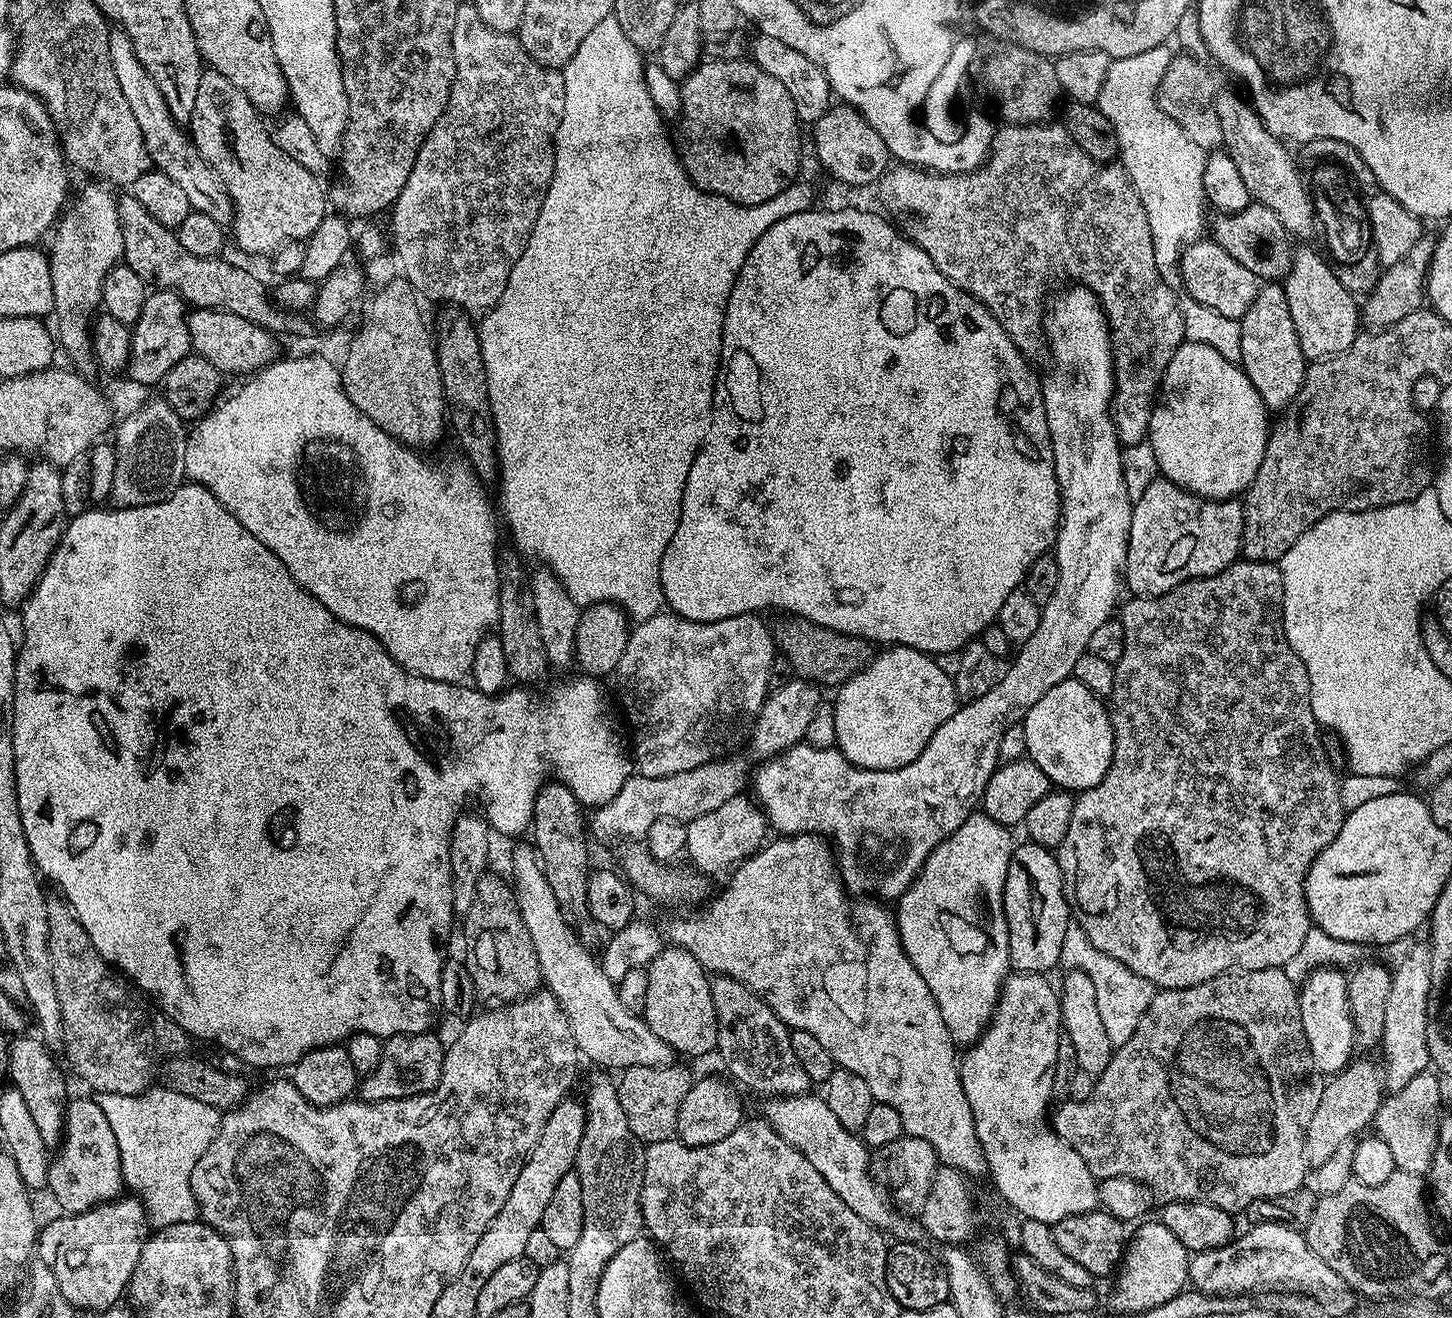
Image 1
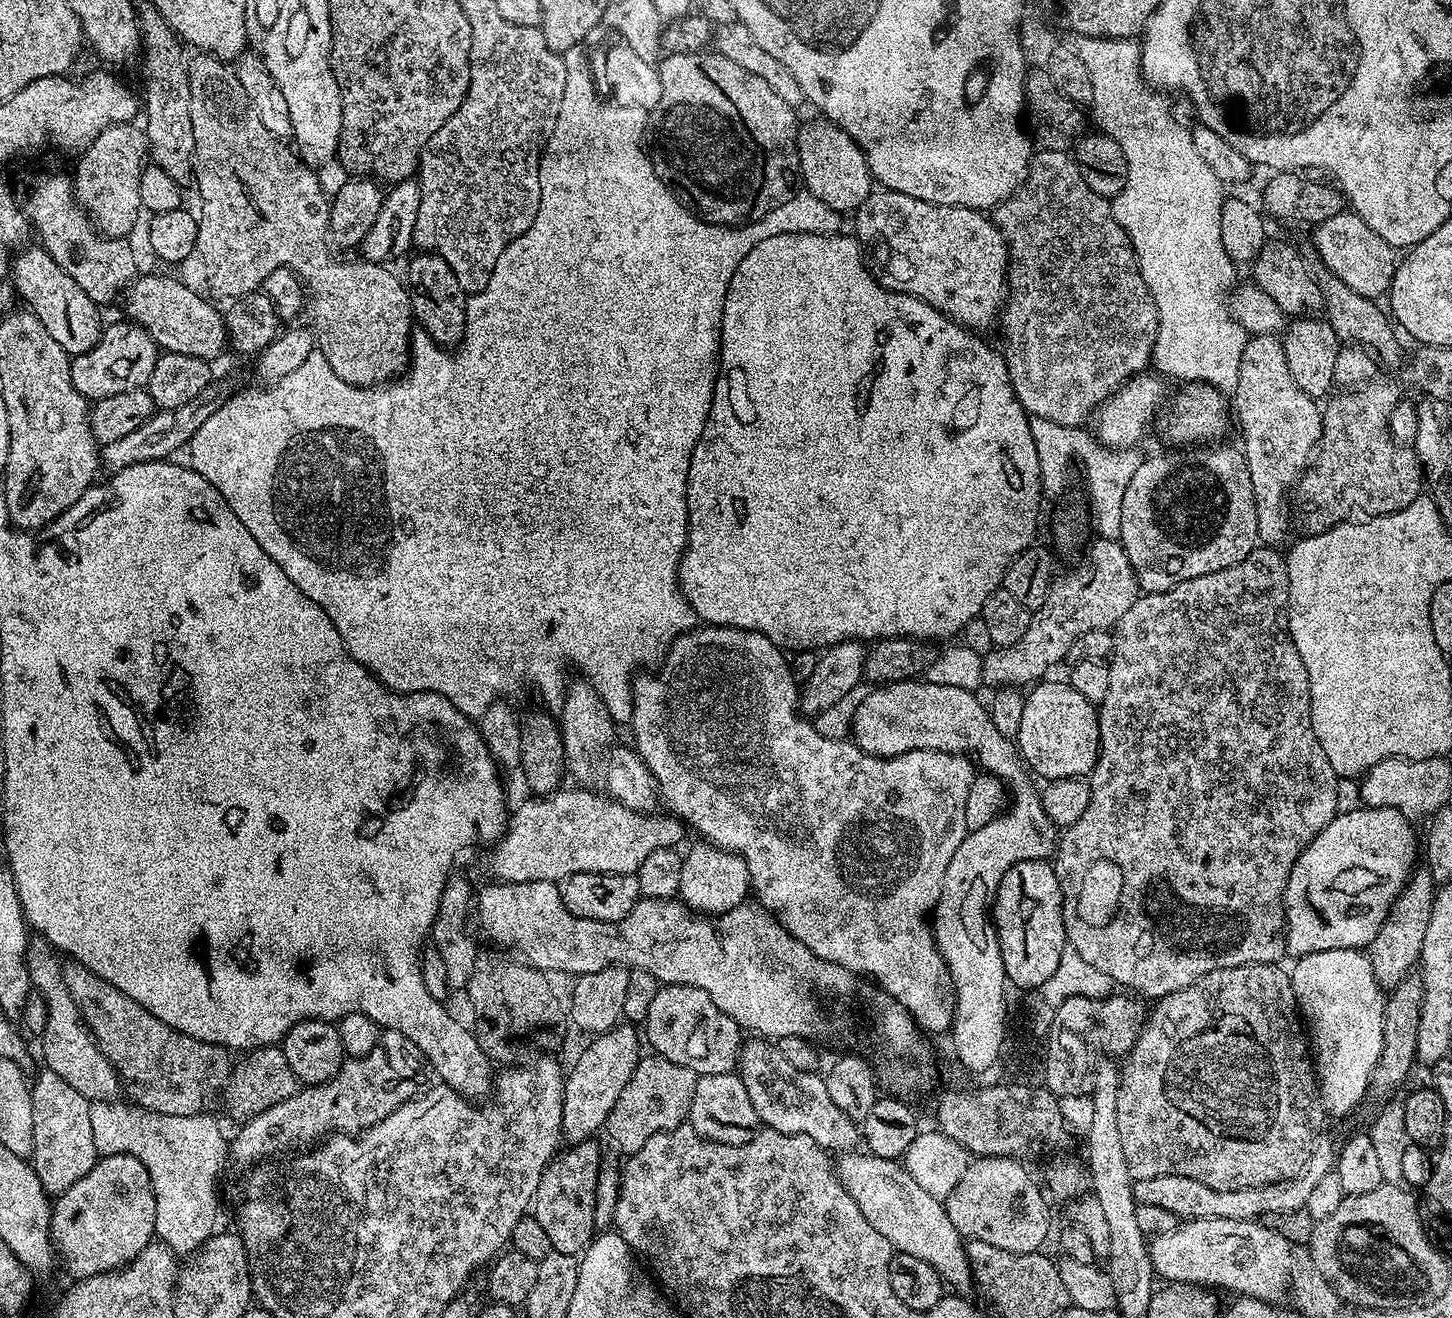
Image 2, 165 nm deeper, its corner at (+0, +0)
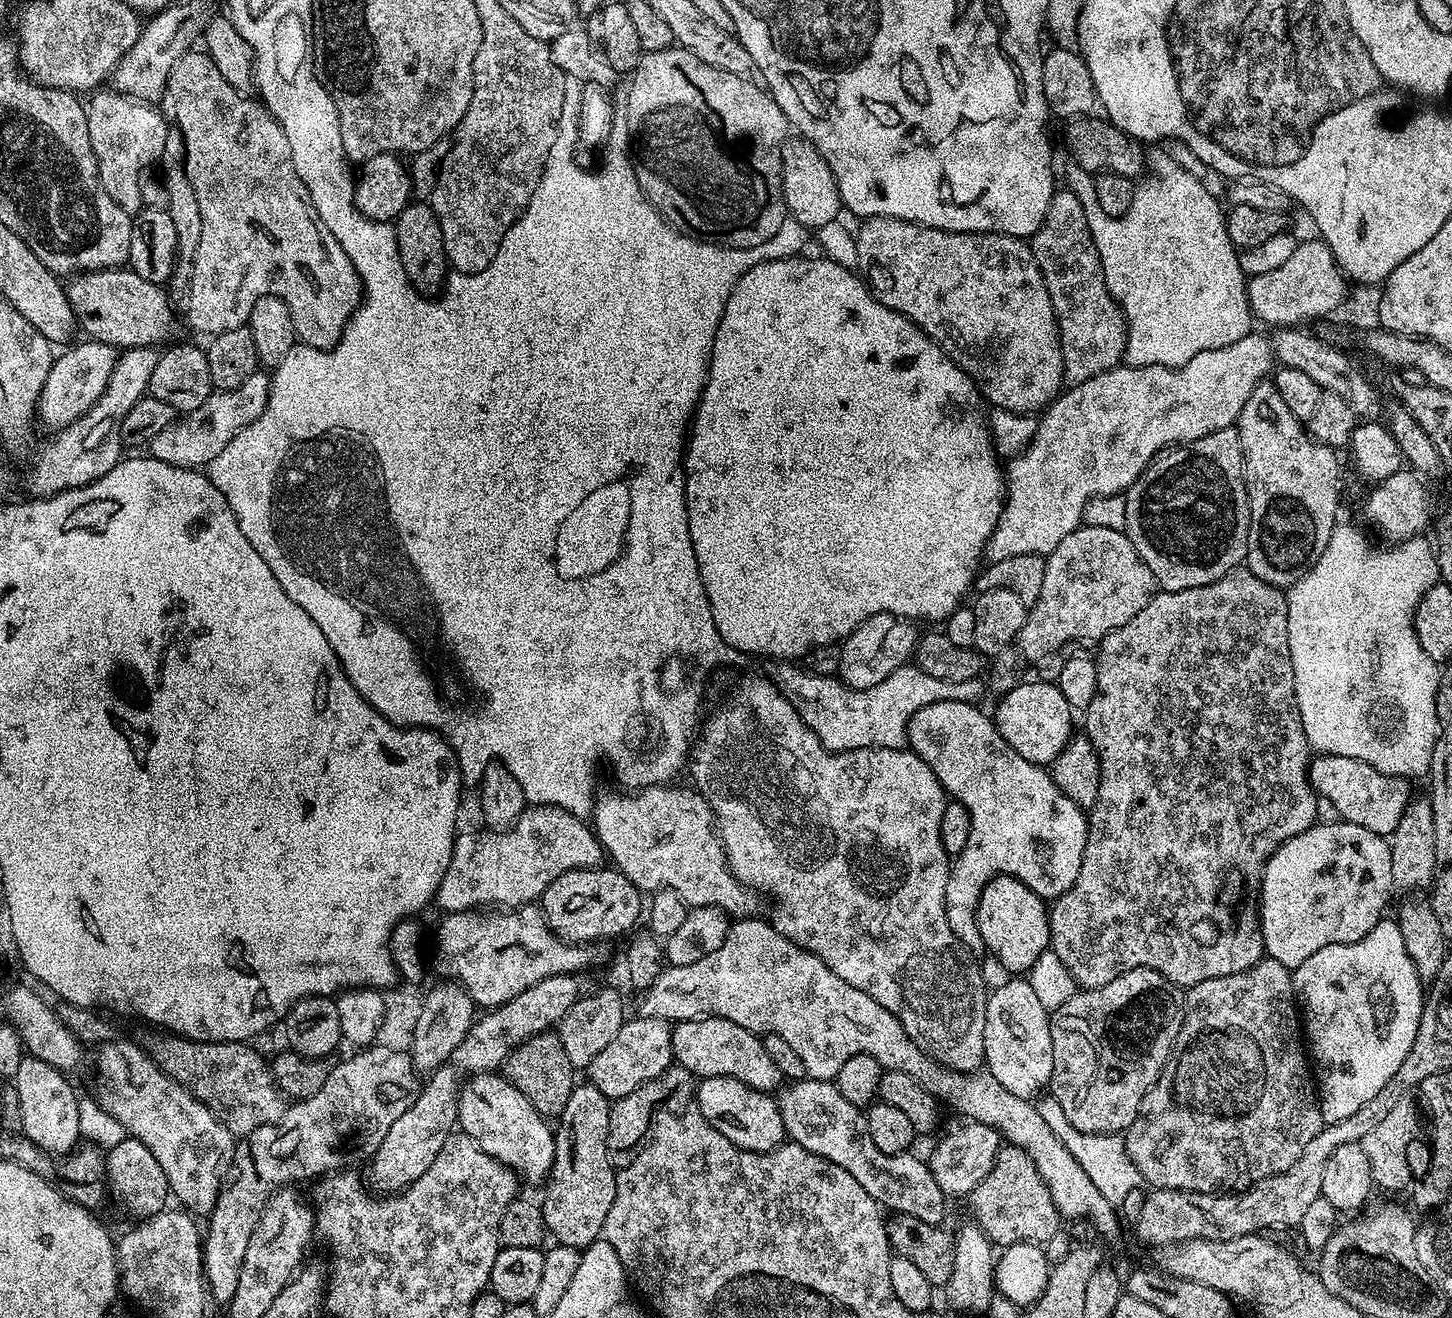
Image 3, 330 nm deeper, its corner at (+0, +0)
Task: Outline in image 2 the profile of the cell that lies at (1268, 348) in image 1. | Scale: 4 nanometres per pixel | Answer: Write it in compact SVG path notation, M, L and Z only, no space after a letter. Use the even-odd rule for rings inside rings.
M1249 335L1246 346L1242 350L1242 366L1238 366L1238 386L1236 391L1231 393L1230 404L1234 409L1234 420L1240 423L1240 436L1244 439L1242 443L1242 451L1244 461L1250 470L1250 482L1254 490L1254 502L1256 503L1256 517L1258 518L1258 540L1264 546L1280 546L1280 543L1288 536L1288 523L1293 523L1294 516L1290 511L1290 493L1297 487L1298 481L1305 475L1306 469L1309 467L1310 461L1313 459L1314 453L1317 451L1320 443L1320 435L1324 432L1324 413L1321 405L1310 394L1306 394L1306 390L1302 390L1302 386L1298 386L1298 382L1294 382L1294 374L1290 374L1290 366L1286 366L1286 354L1284 353L1284 345L1275 335L1266 336Z

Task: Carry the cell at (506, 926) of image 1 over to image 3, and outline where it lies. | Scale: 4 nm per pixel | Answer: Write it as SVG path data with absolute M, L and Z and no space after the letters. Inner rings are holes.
M552 1030L532 1036L525 1044L516 1048L508 1056L502 1072L513 1086L522 1090L526 1098L530 1098L534 1110L538 1110L545 1118L559 1117L574 1087L572 1063L570 1058L566 1058L566 1050L559 1035Z

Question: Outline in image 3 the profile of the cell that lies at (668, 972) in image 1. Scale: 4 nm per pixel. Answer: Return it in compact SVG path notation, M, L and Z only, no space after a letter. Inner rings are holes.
M701 1016L699 1020L682 1020L672 1030L672 1055L675 1063L691 1072L693 1077L725 1076L738 1078L759 1092L775 1093L781 1087L778 1066L766 1054L763 1039L726 1018Z

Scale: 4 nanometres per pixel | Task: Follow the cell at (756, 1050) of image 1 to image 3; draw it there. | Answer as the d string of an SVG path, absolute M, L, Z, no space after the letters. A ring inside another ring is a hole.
M793 1080L779 1089L775 1102L780 1107L787 1139L846 1170L885 1209L901 1216L917 1216L927 1224L943 1225L944 1191L923 1159L901 1154L882 1154L870 1138L868 1117L858 1106L846 1102L831 1080Z

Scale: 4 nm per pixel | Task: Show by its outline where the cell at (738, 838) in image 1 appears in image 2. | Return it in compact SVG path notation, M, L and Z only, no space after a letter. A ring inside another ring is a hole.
M698 840L682 858L683 868L679 883L679 897L693 911L719 916L742 904L749 895L751 880L745 860L735 852L719 849L707 841Z

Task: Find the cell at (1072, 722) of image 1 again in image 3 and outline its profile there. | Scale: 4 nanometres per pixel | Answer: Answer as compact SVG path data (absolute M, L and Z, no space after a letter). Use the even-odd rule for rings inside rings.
M1037 678L1032 682L1033 684L1022 682L1014 690L999 697L995 701L994 719L1002 738L1006 738L1009 746L1018 750L1022 758L1026 758L1031 764L1048 766L1074 735L1074 710L1066 702L1066 698L1062 698L1062 690L1055 683L1044 683Z

